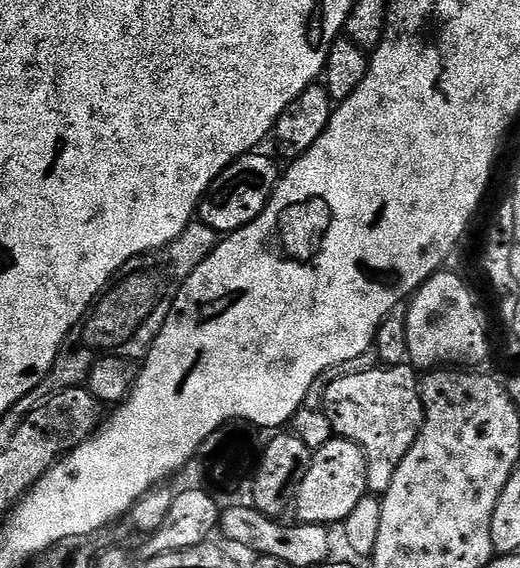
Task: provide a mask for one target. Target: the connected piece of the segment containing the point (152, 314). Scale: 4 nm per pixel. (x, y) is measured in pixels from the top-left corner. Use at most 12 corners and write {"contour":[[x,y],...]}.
{"contour":[[199,220],[102,293],[89,342],[144,359],[219,235]]}

